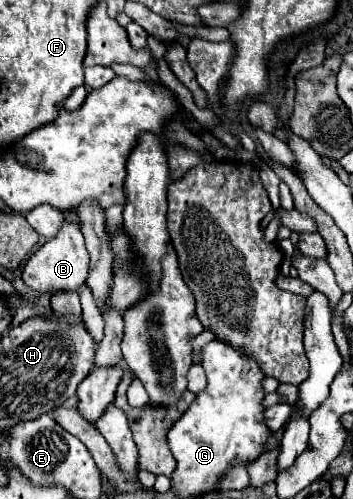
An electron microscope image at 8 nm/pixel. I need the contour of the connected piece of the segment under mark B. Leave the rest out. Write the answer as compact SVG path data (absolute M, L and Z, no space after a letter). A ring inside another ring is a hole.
M63 223L59 235L37 249L23 267L21 279L35 293L57 293L57 291L77 291L89 273L89 253L85 247L83 233L73 223Z

